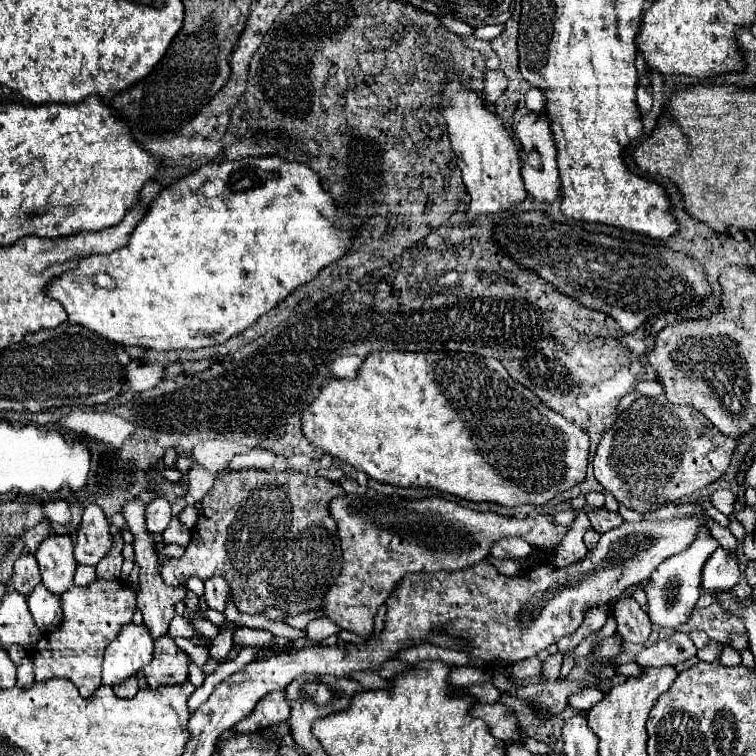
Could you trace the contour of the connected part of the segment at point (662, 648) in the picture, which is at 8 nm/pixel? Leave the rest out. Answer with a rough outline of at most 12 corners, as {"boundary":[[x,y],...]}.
{"boundary":[[673,633],[637,655],[641,667],[677,665],[697,655],[689,633]]}

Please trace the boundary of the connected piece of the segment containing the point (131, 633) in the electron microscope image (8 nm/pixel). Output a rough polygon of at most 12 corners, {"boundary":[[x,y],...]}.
{"boundary":[[145,623],[123,625],[107,645],[103,685],[115,685],[153,659]]}

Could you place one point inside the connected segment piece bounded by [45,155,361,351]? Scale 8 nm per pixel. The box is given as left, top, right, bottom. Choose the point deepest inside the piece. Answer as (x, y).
(215, 250)

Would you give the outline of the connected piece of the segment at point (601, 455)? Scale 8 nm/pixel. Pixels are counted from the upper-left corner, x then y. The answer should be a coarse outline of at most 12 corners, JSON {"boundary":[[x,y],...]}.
{"boundary":[[643,395],[603,433],[595,479],[645,513],[707,487],[739,443]]}

